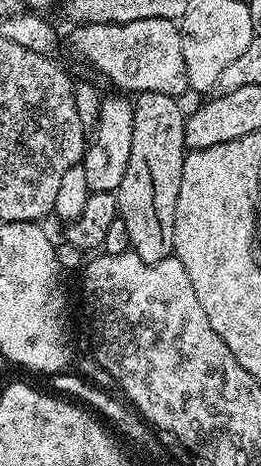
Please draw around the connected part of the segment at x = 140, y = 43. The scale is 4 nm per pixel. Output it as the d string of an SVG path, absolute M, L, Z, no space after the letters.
M145 18L120 23L87 23L75 26L70 35L73 51L96 67L124 93L164 93L174 98L189 92L184 69L182 34L179 24L168 18Z

